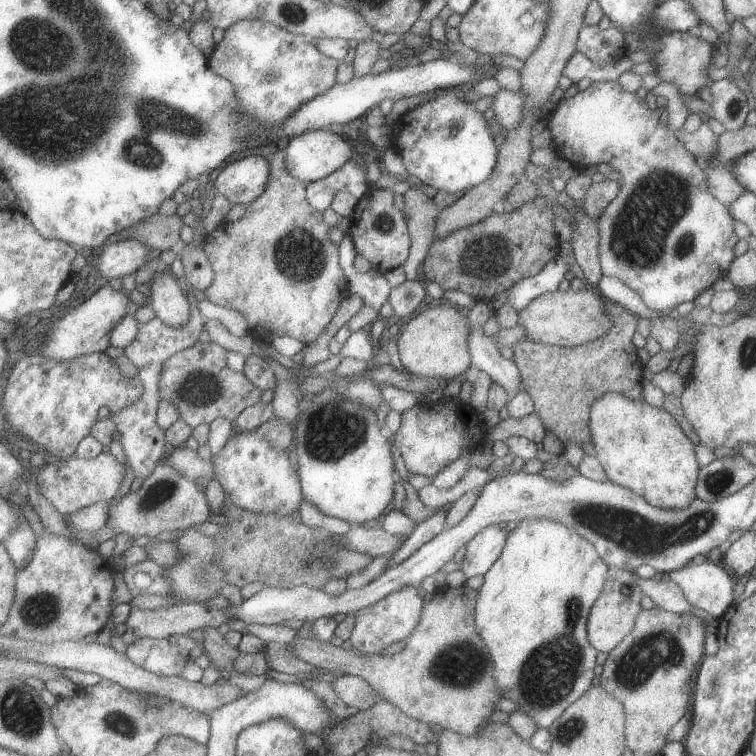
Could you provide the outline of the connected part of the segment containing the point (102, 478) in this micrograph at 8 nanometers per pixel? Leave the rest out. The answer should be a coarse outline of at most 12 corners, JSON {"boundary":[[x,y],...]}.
{"boundary":[[112,453],[52,458],[37,476],[69,515],[115,499],[126,465]]}

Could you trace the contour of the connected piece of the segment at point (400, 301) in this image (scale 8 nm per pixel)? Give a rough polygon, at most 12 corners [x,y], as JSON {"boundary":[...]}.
{"boundary":[[425,279],[393,287],[396,320],[430,301]]}

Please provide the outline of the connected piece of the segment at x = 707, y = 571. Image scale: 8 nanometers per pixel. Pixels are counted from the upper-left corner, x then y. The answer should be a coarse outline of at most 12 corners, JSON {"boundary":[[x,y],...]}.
{"boundary":[[706,559],[669,572],[693,606],[719,620],[736,577]]}

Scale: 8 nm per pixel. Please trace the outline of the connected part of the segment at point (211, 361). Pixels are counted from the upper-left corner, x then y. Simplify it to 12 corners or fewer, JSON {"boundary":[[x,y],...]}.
{"boundary":[[198,341],[162,366],[161,395],[193,427],[263,402],[229,350]]}

